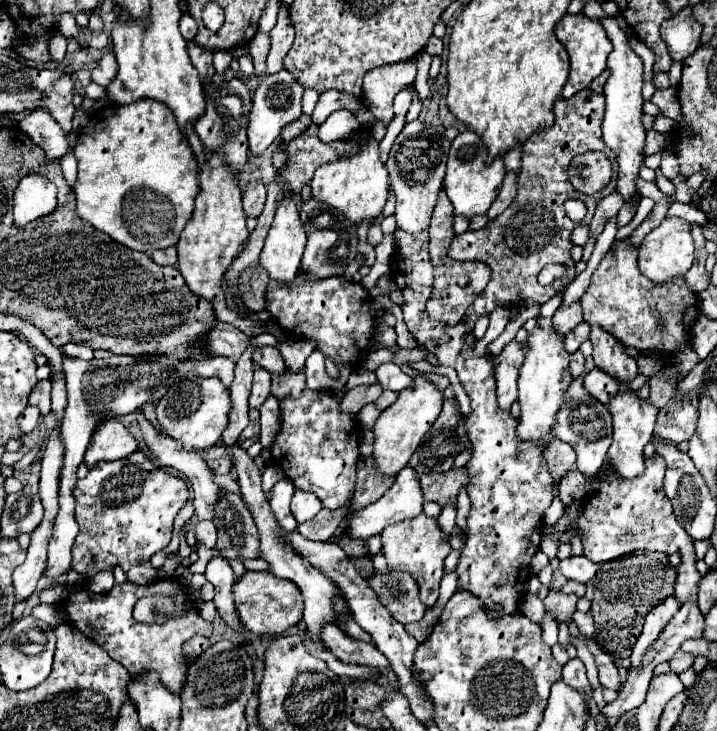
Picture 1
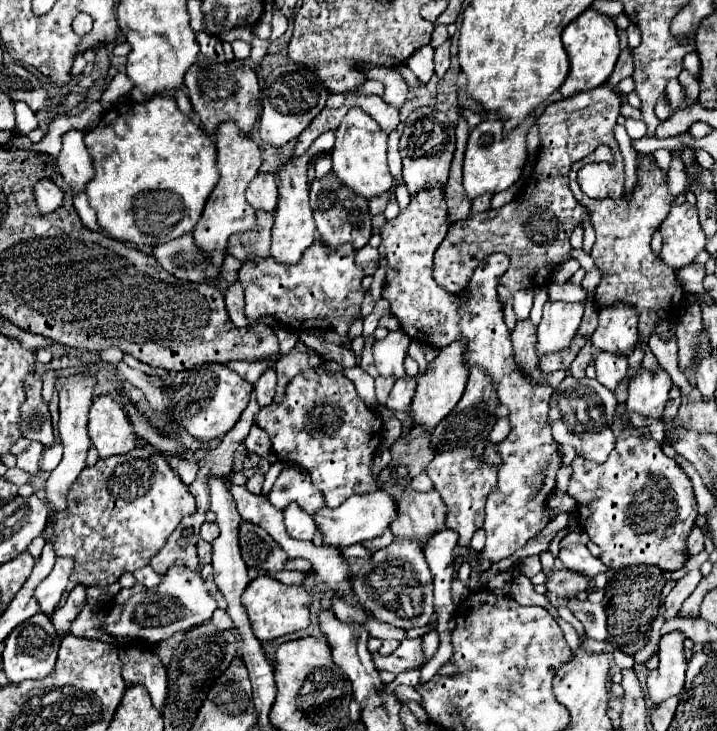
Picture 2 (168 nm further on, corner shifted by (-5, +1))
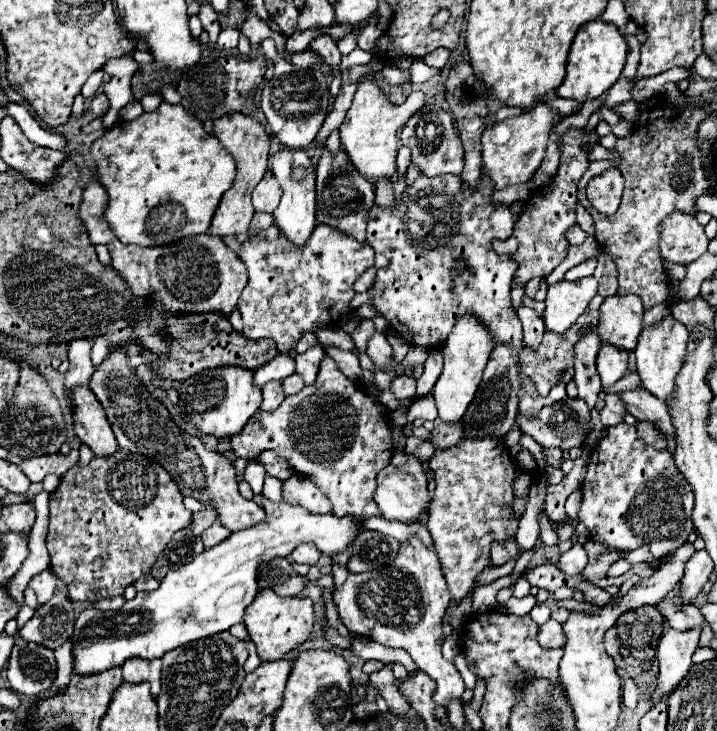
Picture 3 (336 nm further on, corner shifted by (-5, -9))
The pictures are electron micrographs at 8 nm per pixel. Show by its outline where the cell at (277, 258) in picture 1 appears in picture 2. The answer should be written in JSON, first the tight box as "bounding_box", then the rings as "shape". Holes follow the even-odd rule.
{"bounding_box":[271,154,315,266],"shape":[[[309,154],[293,158],[279,168],[279,204],[275,210],[275,224],[273,224],[273,242],[271,242],[271,256],[275,262],[291,266],[297,264],[303,252],[315,240],[315,222],[309,206],[309,182],[307,182],[307,162]]]}

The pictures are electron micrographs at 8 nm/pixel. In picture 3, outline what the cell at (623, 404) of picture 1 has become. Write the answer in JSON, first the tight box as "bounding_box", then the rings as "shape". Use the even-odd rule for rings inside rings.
{"bounding_box":[635,314,689,400],"shape":[[[671,314],[653,326],[645,326],[639,336],[639,344],[635,348],[637,374],[641,378],[641,386],[649,390],[653,396],[657,396],[659,400],[667,400],[671,394],[675,394],[675,376],[681,370],[687,340],[689,340],[689,330]]]}

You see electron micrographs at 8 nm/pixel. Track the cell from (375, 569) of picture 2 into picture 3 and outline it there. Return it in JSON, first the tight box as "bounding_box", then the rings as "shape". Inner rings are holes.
{"bounding_box":[333,536,465,714],"shape":[[[411,536],[401,544],[399,556],[393,562],[393,566],[387,568],[379,568],[379,570],[369,570],[369,572],[361,572],[361,574],[349,574],[347,582],[341,588],[333,590],[333,602],[337,606],[337,614],[339,620],[345,624],[345,628],[351,634],[359,634],[365,636],[369,640],[375,640],[379,644],[391,646],[391,648],[403,648],[409,652],[409,656],[413,658],[413,662],[425,672],[429,674],[435,682],[437,682],[437,692],[435,692],[435,702],[445,710],[447,714],[447,706],[451,700],[459,700],[465,684],[461,674],[457,672],[457,668],[453,666],[453,662],[447,662],[441,654],[441,646],[443,646],[443,632],[441,632],[441,620],[445,616],[445,610],[449,606],[449,590],[445,584],[445,578],[441,574],[441,566],[439,560],[433,552],[429,552],[425,548],[425,544],[417,538]]]}

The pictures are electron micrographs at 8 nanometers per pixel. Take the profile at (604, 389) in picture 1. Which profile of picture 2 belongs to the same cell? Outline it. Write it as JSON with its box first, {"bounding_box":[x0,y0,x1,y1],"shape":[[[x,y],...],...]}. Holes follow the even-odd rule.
{"bounding_box":[595,352,627,392],"shape":[[[599,352],[595,358],[595,368],[597,368],[597,380],[607,390],[613,392],[617,384],[627,376],[627,358],[609,352]]]}

